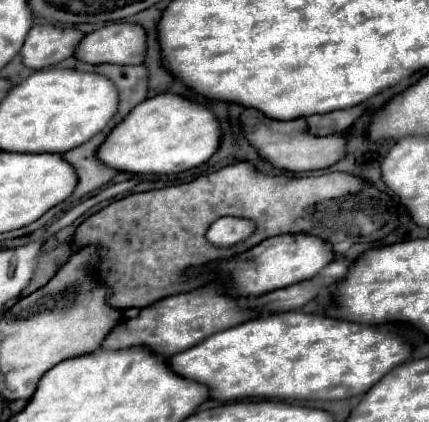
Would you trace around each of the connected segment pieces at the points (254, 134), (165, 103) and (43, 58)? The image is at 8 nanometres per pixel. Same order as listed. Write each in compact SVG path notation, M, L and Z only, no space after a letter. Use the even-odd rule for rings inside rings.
M247 108L243 114L241 114L241 124L243 124L243 132L245 132L245 138L277 168L285 168L285 170L291 170L291 172L307 172L309 168L311 170L319 170L319 168L327 168L327 166L333 166L335 162L339 162L343 156L345 156L345 148L347 148L347 142L349 138L345 134L331 134L331 136L315 136L309 132L307 128L307 120L305 118L295 118L295 120L273 120L273 118L267 118L263 112L255 110L255 108Z
M159 94L137 104L129 116L107 136L97 158L125 172L173 174L207 162L221 146L221 124L201 102L179 94Z
M33 26L21 48L23 64L35 70L55 66L57 62L75 56L75 46L79 46L81 40L83 32L73 26Z

